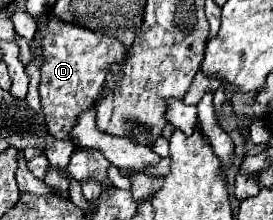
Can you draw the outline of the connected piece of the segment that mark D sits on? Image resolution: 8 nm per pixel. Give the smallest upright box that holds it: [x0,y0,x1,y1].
[40,19,126,141]

